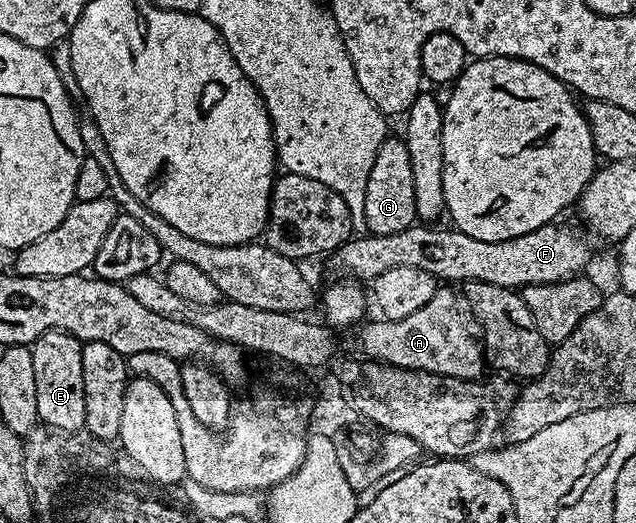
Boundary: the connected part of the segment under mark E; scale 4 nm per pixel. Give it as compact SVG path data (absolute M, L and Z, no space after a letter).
M51 329L43 333L29 348L33 355L33 372L37 375L37 415L40 422L62 432L75 433L85 423L85 383L81 371L84 342L73 335Z

